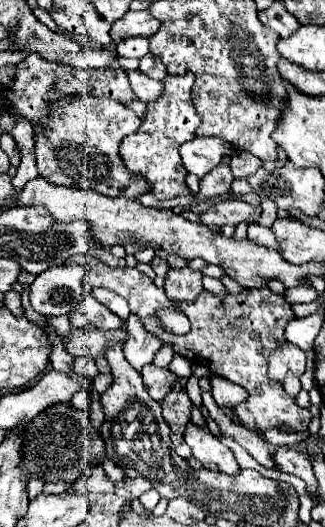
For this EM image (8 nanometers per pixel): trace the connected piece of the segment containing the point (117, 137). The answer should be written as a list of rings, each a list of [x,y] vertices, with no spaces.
[[[87,94],[55,102],[53,114],[41,122],[41,130],[33,132],[39,176],[49,184],[89,188],[105,196],[135,198],[147,192],[145,180],[133,176],[119,156],[121,140],[127,134],[133,134],[139,124],[141,120],[131,108],[111,98],[97,98]]]

